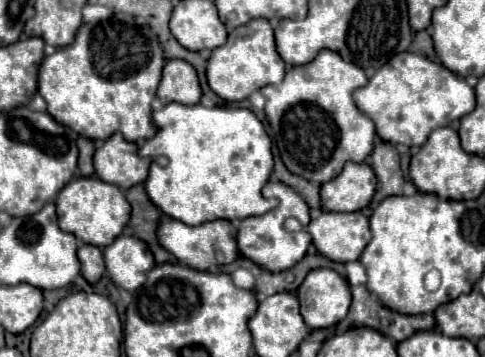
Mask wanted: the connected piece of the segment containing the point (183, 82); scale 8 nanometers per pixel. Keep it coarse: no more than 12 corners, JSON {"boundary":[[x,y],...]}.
{"boundary":[[168,60],[156,96],[198,104],[202,90],[194,66]]}

